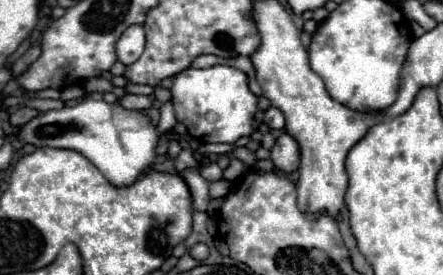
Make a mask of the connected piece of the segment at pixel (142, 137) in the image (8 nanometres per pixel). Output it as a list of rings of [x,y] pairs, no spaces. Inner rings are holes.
[[[83,99],[71,107],[53,109],[25,123],[19,129],[19,137],[35,147],[61,147],[73,149],[87,157],[103,177],[115,187],[127,187],[147,173],[157,159],[159,133],[151,123],[151,117],[143,111],[125,109],[119,103],[107,103],[103,99]]]

